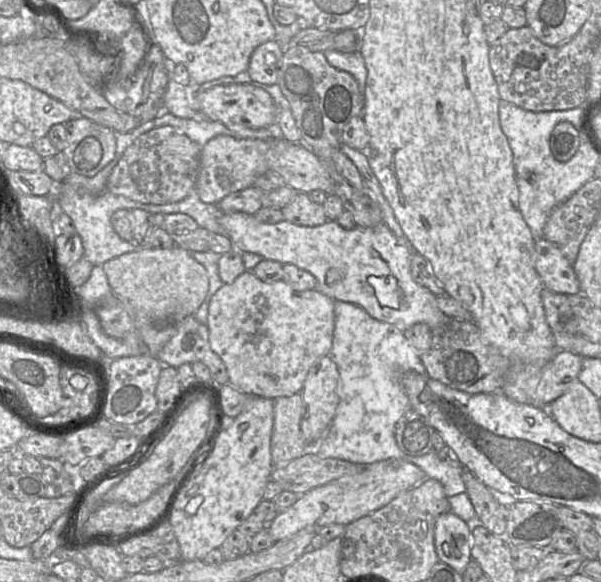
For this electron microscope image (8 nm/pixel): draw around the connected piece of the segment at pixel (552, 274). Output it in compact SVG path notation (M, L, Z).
M545 238L535 241L535 267L544 288L565 295L580 293L573 265Z

